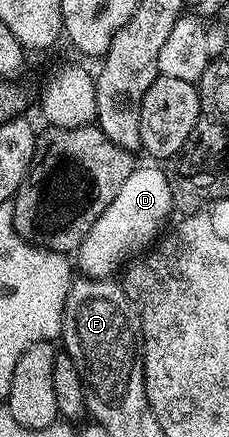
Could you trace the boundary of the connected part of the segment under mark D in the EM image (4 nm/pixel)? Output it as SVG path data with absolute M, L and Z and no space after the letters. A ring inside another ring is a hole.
M136 166L129 181L121 185L121 193L109 201L105 213L97 217L93 229L89 229L82 245L77 248L78 270L80 267L83 270L80 272L88 279L111 279L119 266L122 268L128 261L146 252L160 238L163 222L171 215L171 207L173 211L171 183L166 173L155 167Z

